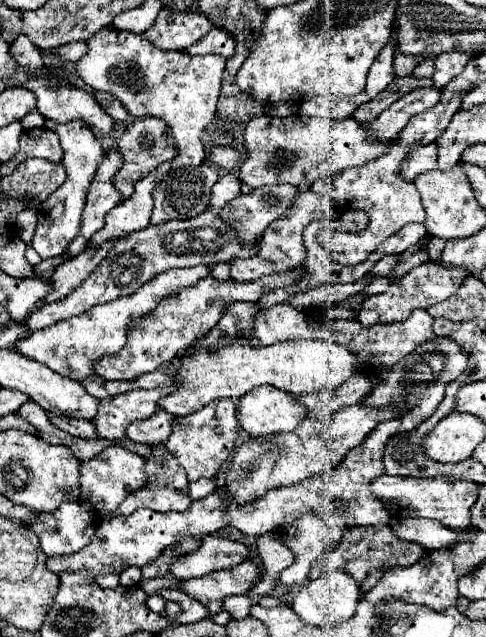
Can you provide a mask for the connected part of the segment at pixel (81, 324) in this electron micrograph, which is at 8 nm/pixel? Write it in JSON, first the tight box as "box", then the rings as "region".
{"box":[16,266,210,382],"region":[[[194,266],[188,270],[168,270],[152,278],[152,282],[144,284],[140,290],[136,290],[136,294],[118,298],[116,302],[108,302],[104,306],[94,306],[92,310],[76,318],[56,322],[50,328],[38,330],[36,334],[22,338],[16,346],[20,354],[48,366],[50,370],[62,376],[82,382],[84,378],[88,378],[88,374],[92,374],[92,358],[100,358],[100,354],[112,354],[120,350],[120,346],[124,346],[126,330],[136,318],[144,318],[144,314],[150,314],[150,310],[154,310],[154,306],[160,304],[164,296],[184,286],[192,286],[198,278],[208,276],[208,274],[210,274],[210,268],[204,268],[204,266]]]}

